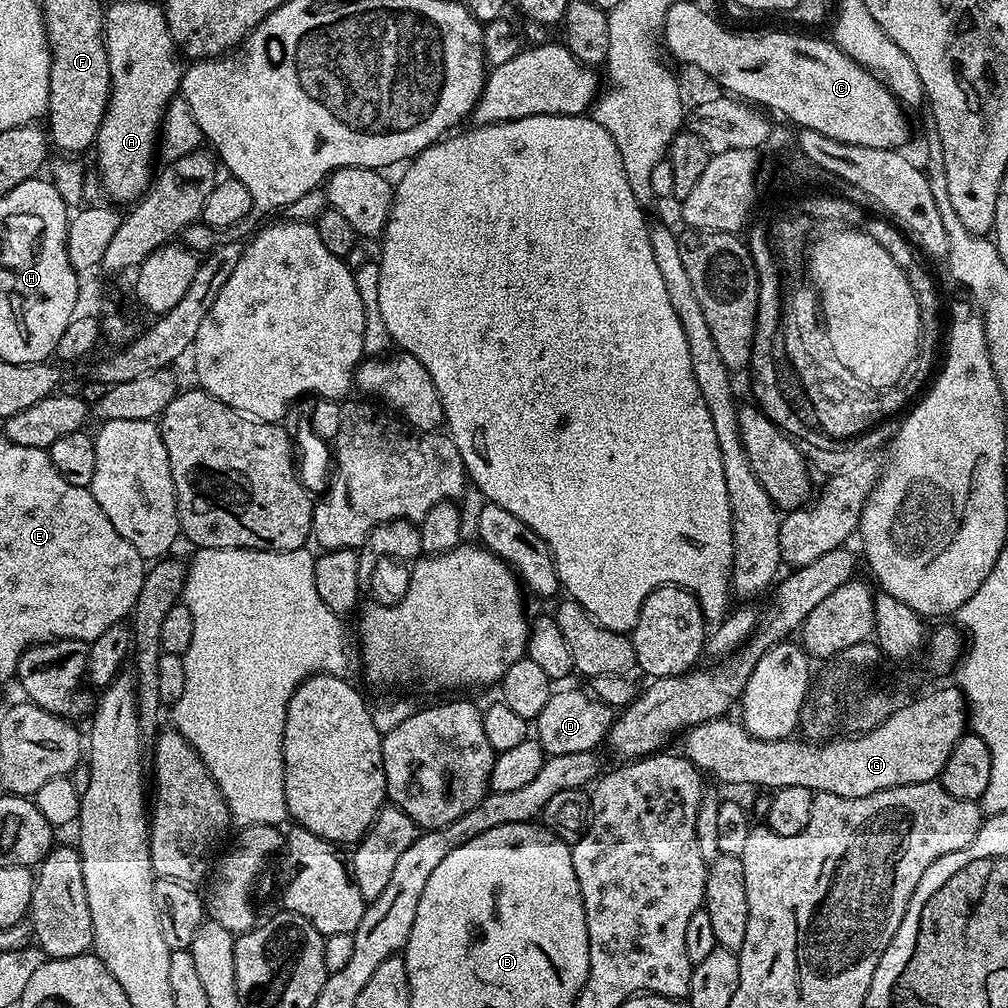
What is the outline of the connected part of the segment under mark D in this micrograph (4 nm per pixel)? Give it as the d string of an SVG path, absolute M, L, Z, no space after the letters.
M568 688L565 692L553 691L550 702L542 706L542 714L538 714L534 721L534 738L542 746L545 757L557 756L558 754L582 754L599 749L599 744L603 745L608 736L608 731L612 729L614 719L613 709L597 700L591 691L579 692L576 688Z

